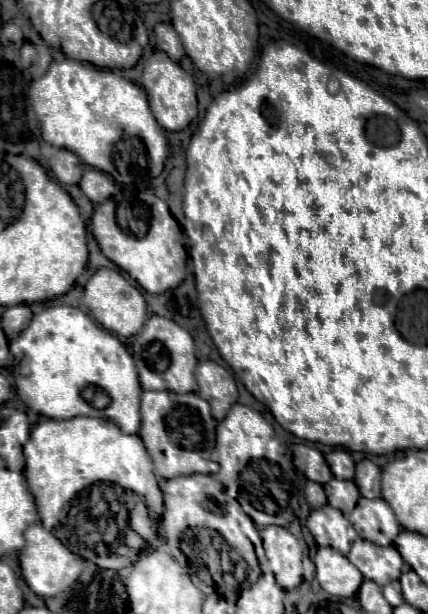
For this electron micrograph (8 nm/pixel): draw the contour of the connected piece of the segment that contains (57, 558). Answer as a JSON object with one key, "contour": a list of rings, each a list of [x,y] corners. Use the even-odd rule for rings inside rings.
{"contour":[[[33,524],[25,532],[25,548],[19,552],[19,562],[21,562],[21,572],[31,588],[31,592],[49,598],[49,596],[59,596],[63,594],[71,584],[77,582],[81,570],[83,570],[83,558],[69,552],[51,532],[47,532],[41,524]]]}

